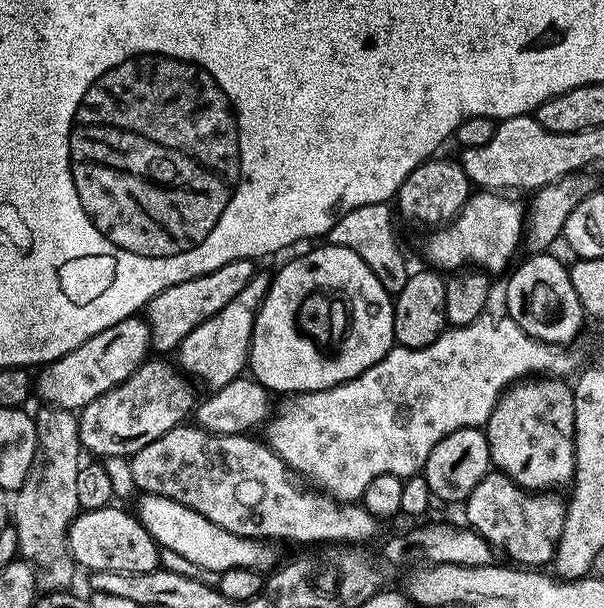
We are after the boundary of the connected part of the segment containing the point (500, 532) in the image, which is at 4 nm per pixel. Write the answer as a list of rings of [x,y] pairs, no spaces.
[[[490,472],[470,492],[470,496],[463,503],[464,509],[463,521],[471,529],[480,533],[489,544],[497,551],[504,550],[504,554],[509,563],[515,564],[520,568],[544,568],[544,566],[553,561],[556,557],[558,540],[562,536],[562,524],[564,523],[565,503],[556,499],[557,495],[552,492],[534,493],[521,489],[514,485],[504,474],[499,472]]]

